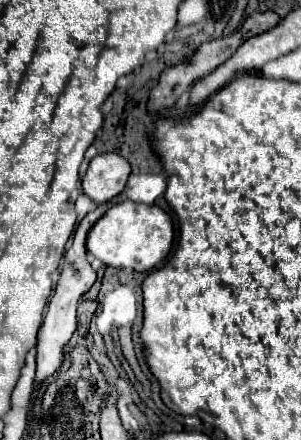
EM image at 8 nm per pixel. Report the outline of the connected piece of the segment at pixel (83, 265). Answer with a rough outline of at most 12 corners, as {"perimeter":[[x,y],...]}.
{"perimeter":[[114,202],[78,224],[64,254],[36,344],[40,388],[64,362],[76,306],[96,282],[84,250],[90,226]]}

